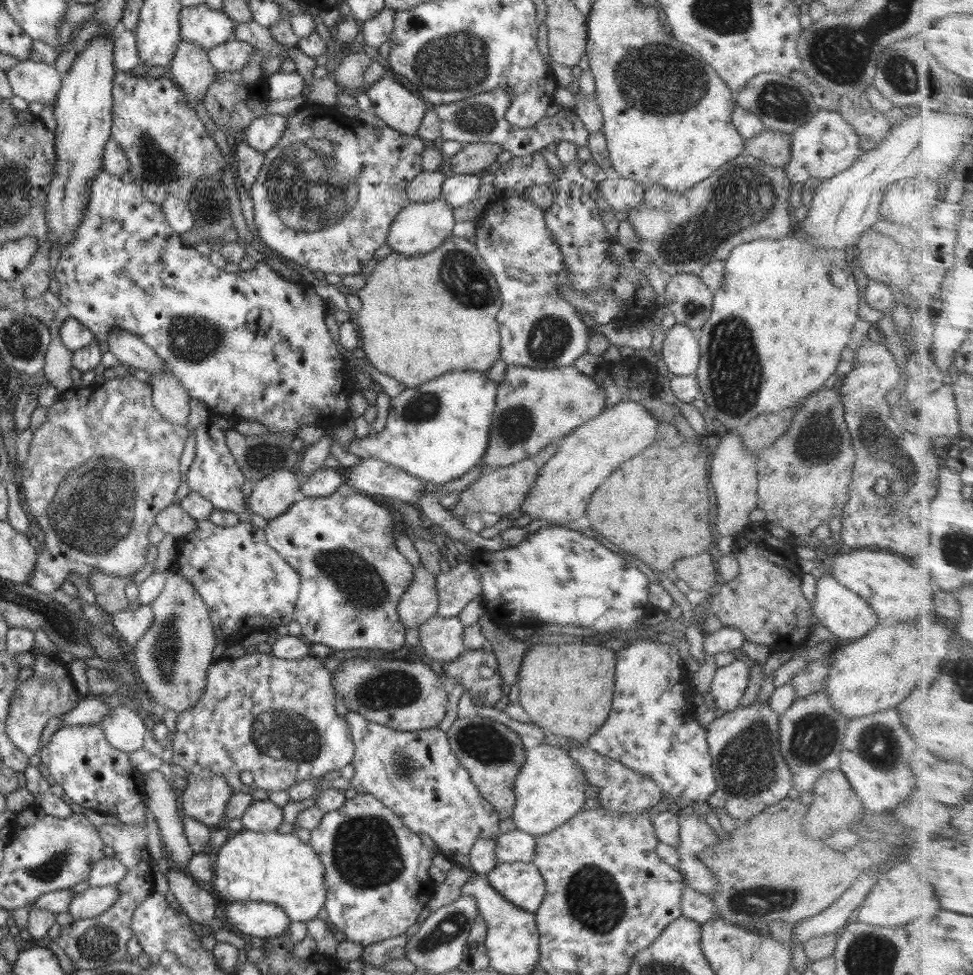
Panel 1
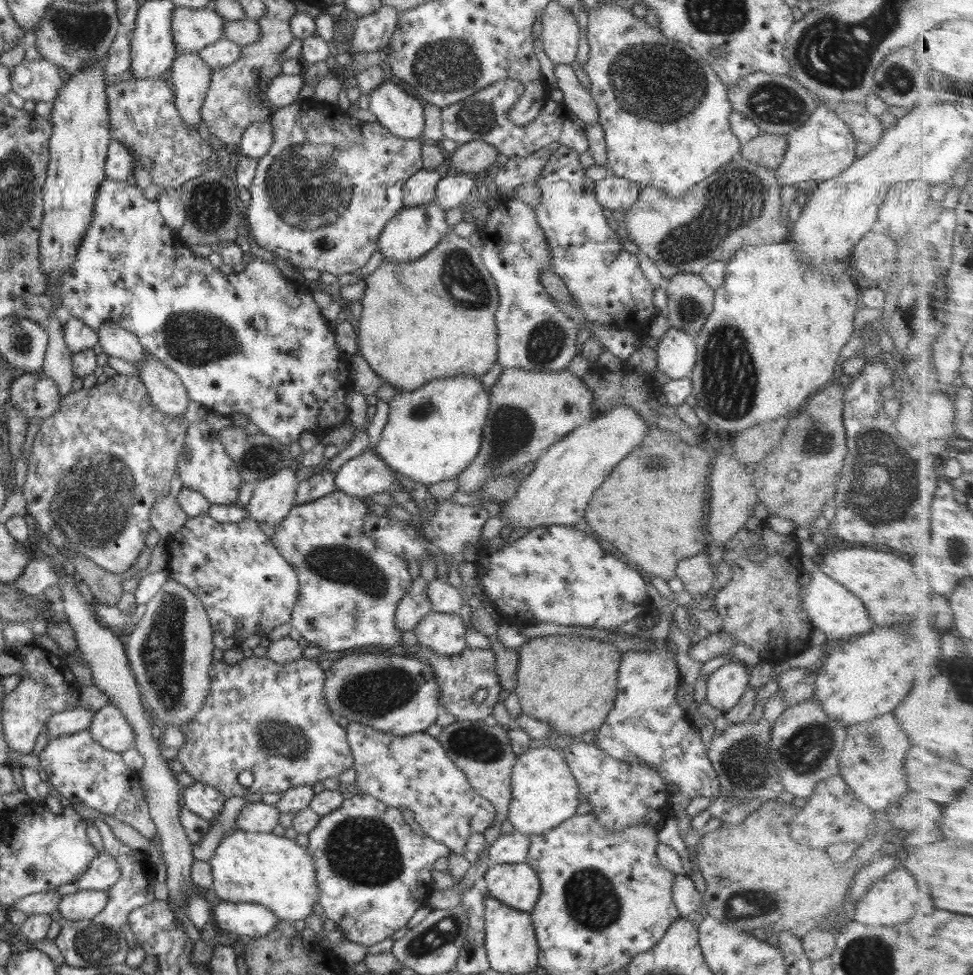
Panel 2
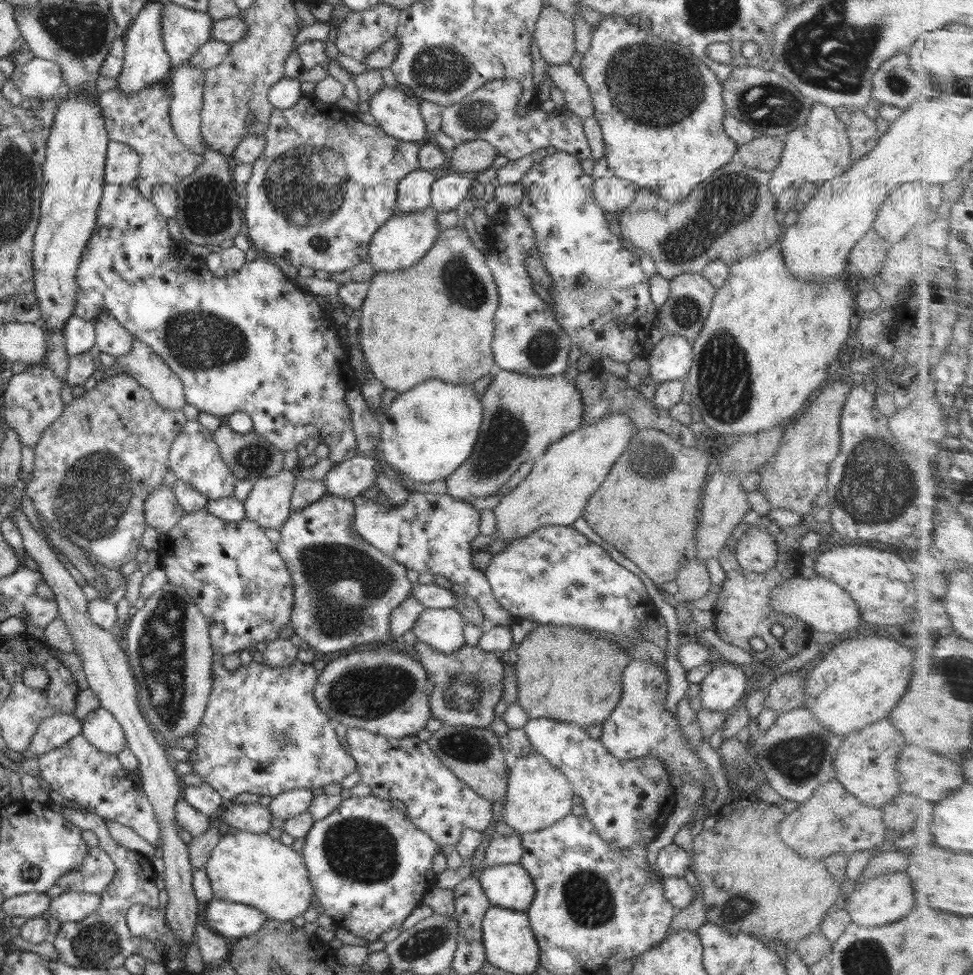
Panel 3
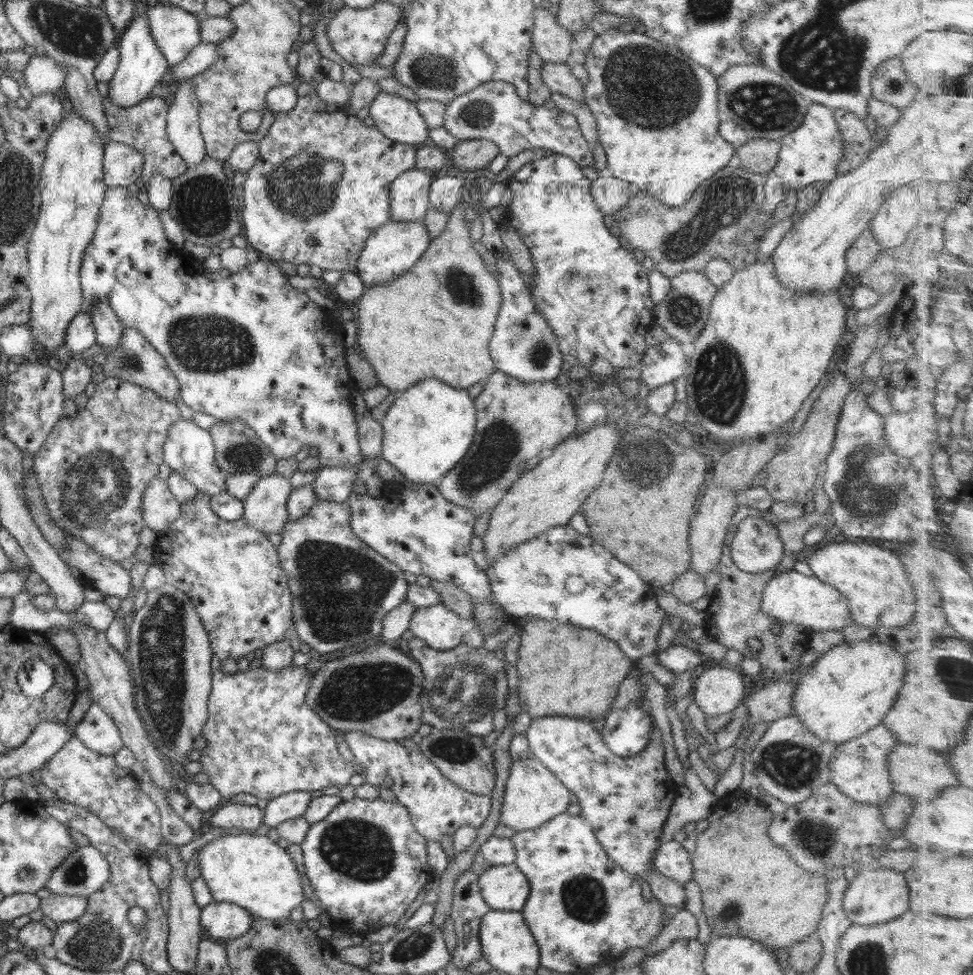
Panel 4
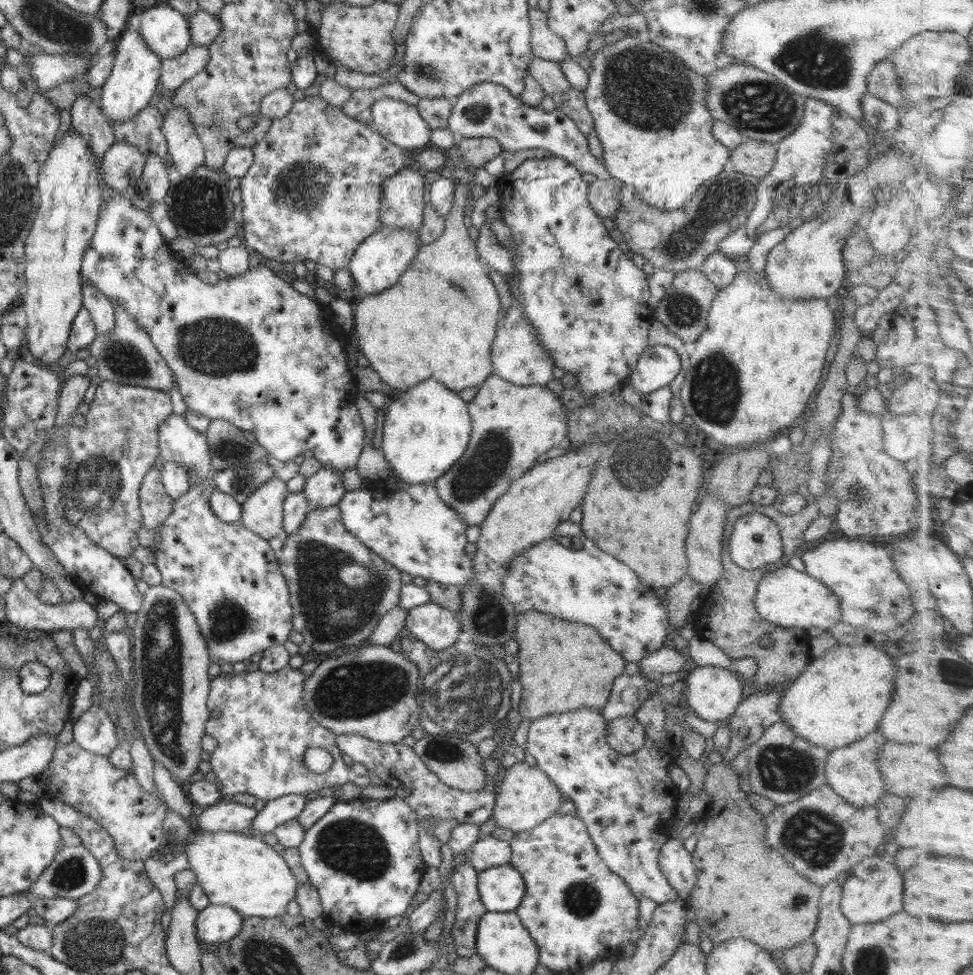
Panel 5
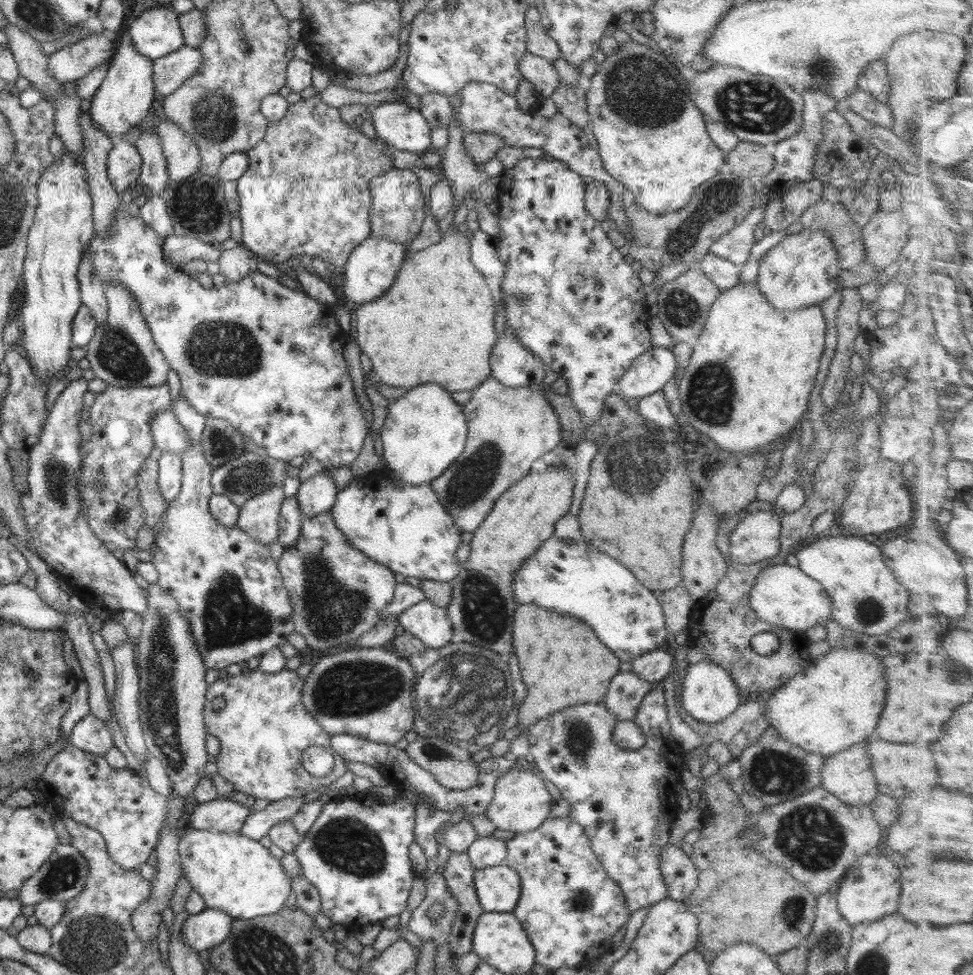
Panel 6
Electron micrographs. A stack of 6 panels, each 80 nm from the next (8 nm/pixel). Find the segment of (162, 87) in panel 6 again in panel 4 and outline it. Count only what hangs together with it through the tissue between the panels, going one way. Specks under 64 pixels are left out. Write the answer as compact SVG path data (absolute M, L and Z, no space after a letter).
M206 42L197 44L180 64L171 68L172 78L178 84L181 80L197 76L208 67L211 67L218 60L218 57L217 43Z

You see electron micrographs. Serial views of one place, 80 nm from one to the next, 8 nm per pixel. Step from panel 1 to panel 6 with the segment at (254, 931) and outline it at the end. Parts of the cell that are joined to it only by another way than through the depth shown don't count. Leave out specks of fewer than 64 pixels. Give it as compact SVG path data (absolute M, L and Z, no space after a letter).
M206 907L198 914L188 914L181 930L182 939L204 955L228 938L234 919L227 912Z

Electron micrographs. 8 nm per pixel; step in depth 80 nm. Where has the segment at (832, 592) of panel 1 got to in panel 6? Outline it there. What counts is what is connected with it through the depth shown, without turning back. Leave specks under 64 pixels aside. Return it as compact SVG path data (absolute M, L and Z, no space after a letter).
M788 563L763 568L749 594L749 605L758 618L790 630L806 631L831 619L832 601L819 582Z

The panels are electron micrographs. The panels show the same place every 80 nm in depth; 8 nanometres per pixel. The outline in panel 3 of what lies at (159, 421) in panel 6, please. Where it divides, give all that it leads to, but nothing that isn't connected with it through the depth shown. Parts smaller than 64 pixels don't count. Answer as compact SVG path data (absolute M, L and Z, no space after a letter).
M198 420L186 421L181 426L170 447L168 465L178 479L191 484L210 500L232 496L234 483L238 480L222 460L219 448L213 439L213 431L202 426Z

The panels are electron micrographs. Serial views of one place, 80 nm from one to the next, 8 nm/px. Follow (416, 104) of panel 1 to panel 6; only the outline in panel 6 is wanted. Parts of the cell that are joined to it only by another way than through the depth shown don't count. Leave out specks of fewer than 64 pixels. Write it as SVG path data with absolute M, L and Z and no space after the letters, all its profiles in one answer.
M386 102L371 107L371 122L376 135L396 150L418 155L431 146L431 128L422 113L406 102Z

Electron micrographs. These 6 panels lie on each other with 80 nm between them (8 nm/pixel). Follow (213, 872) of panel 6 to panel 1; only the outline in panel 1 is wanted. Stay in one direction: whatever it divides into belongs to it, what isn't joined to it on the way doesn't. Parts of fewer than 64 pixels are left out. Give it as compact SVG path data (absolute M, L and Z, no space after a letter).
M250 830L232 833L219 848L214 869L218 900L266 902L279 906L290 921L312 920L326 900L324 865L316 851L296 834Z

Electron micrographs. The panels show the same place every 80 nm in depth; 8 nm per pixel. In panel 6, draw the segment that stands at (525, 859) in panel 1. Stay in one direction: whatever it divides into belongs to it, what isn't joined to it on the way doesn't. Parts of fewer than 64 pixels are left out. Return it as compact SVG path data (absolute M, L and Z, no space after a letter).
M493 835L478 836L466 853L474 868L495 867L505 864L507 848L504 841Z

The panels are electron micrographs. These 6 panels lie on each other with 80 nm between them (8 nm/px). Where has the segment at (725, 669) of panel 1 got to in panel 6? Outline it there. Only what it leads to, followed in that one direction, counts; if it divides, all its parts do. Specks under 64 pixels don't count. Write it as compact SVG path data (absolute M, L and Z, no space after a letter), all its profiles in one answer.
M698 662L686 668L686 676L679 684L682 707L693 719L704 723L718 723L731 715L742 703L736 682L724 668L712 662Z

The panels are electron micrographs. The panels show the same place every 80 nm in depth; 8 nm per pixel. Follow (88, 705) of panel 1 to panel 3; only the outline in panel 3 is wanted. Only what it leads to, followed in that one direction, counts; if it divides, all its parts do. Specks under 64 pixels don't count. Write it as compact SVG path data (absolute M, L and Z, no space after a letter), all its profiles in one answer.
M74 712L54 715L42 720L32 742L30 742L30 746L21 752L23 758L40 757L80 735L84 722L78 720L73 714Z

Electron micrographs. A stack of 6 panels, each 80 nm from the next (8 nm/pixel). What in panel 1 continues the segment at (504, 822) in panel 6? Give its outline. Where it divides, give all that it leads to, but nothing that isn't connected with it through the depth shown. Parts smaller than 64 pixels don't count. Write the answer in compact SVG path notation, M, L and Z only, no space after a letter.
M546 743L526 750L524 764L515 776L516 806L511 816L516 828L532 836L548 834L582 811L587 780L567 750Z

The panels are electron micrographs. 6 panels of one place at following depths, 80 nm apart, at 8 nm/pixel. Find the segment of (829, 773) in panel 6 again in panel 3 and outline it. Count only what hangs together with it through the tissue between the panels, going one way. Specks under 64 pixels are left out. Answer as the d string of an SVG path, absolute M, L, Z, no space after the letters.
M888 720L866 725L850 733L838 747L834 762L835 778L857 800L882 810L884 806L890 805L891 800L898 796L898 792L901 792L896 758L900 754L900 748L904 746L904 736Z

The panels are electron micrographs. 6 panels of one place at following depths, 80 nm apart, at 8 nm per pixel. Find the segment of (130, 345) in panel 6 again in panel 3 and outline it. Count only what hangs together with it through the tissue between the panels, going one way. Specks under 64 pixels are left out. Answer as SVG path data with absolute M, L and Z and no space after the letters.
M134 338L131 349L122 356L115 357L112 368L108 368L108 376L114 374L127 374L131 376L140 386L147 388L152 398L163 408L173 411L182 410L187 403L184 394L184 387L175 372L148 346Z

